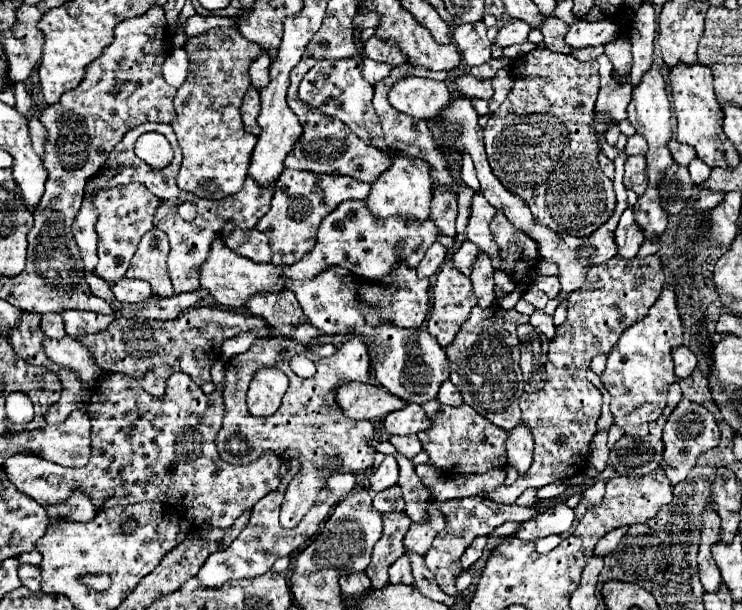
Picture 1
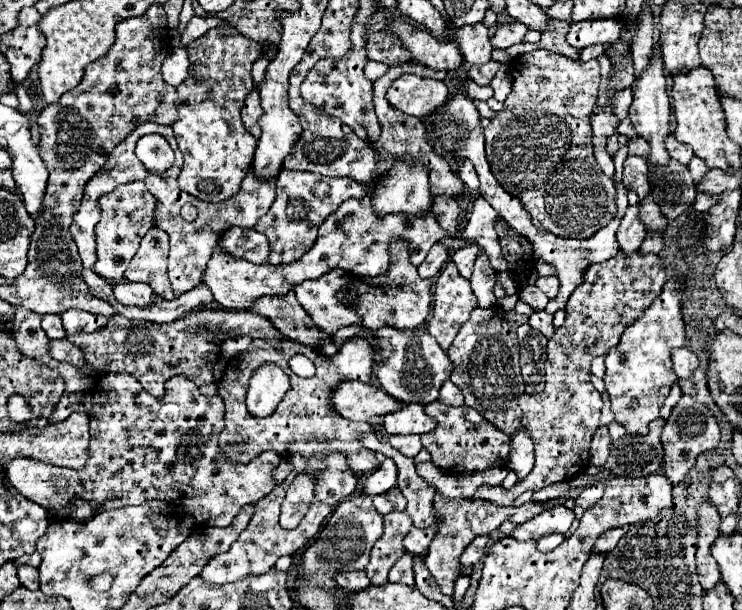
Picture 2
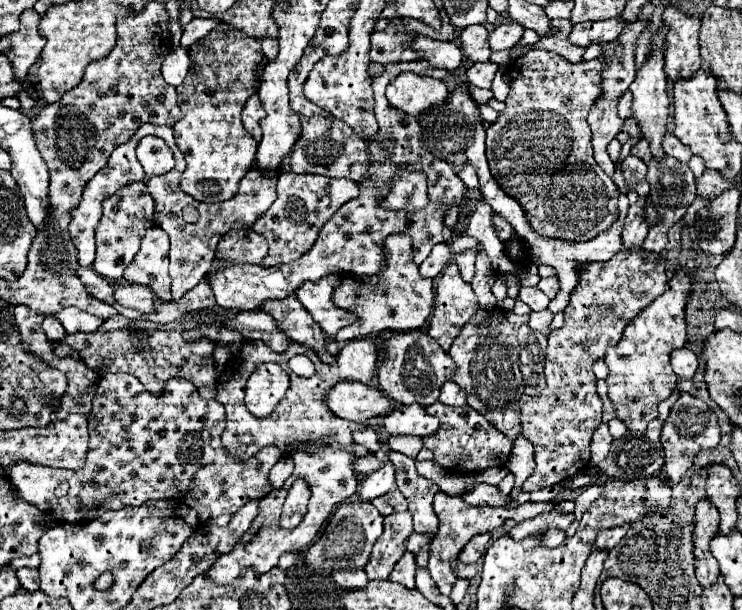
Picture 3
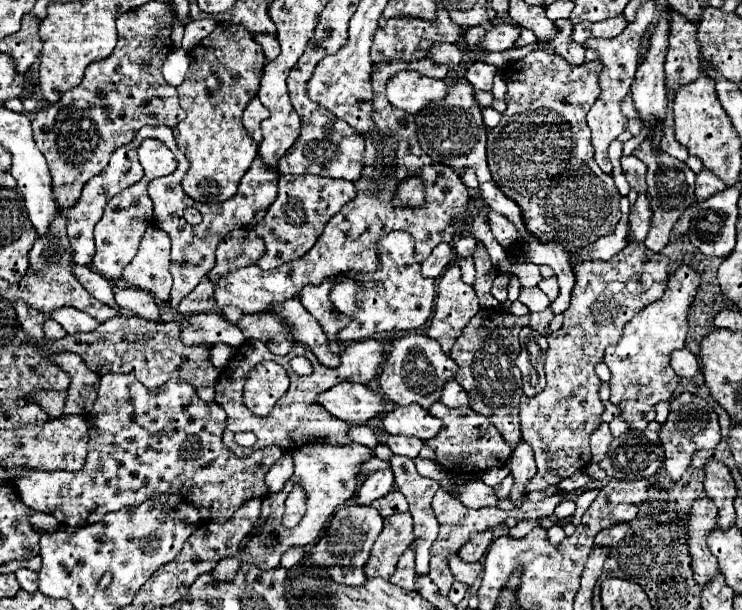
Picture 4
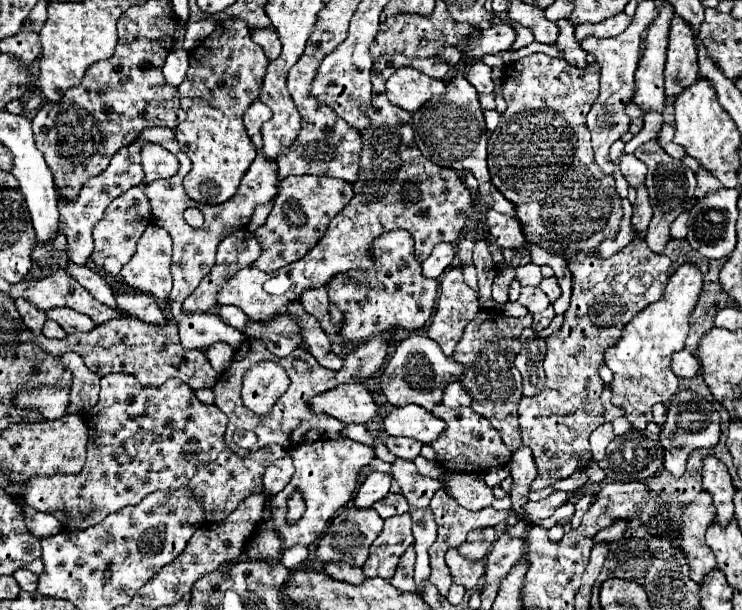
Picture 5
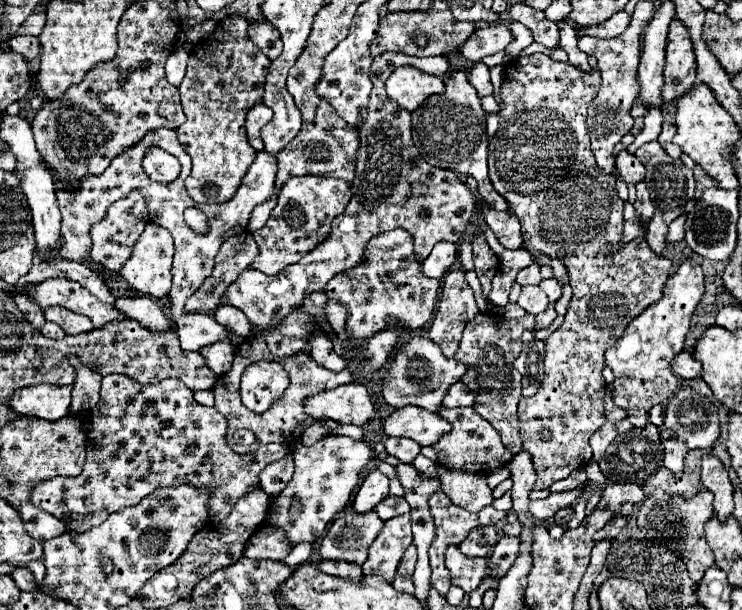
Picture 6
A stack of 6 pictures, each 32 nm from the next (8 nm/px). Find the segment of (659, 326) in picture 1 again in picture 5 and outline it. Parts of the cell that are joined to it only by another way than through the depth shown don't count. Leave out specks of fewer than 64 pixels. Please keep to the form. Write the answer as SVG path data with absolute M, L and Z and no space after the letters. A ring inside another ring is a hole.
M686 262L670 278L664 288L664 296L636 314L624 328L618 344L606 350L606 366L614 372L612 404L620 404L628 422L642 430L652 420L652 406L668 402L678 390L678 378L670 368L672 354L684 348L688 334L688 320L702 292L702 272Z

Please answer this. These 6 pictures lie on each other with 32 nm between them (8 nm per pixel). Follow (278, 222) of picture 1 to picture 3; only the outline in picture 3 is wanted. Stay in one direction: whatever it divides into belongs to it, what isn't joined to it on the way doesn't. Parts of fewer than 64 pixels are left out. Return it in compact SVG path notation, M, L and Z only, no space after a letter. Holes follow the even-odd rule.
M282 172L278 176L276 202L254 224L254 230L268 240L268 256L262 260L262 266L280 266L298 260L298 256L306 254L314 246L314 240L318 238L320 228L328 220L328 214L334 214L342 204L356 198L358 192L360 188L352 180L332 180L316 174Z

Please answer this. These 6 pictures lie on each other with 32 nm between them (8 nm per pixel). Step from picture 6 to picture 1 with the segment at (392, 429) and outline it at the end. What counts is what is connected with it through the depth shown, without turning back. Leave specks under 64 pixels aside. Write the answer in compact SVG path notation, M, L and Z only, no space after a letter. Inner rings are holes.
M406 404L402 410L390 412L384 418L384 428L388 434L418 434L432 426L426 412L418 404Z

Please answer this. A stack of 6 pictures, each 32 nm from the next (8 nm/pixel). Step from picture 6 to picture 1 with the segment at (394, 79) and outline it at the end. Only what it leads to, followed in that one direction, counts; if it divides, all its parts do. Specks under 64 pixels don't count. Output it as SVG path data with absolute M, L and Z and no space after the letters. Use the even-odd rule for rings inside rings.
M406 76L394 82L388 92L388 100L396 110L404 114L428 120L448 106L450 92L444 82Z

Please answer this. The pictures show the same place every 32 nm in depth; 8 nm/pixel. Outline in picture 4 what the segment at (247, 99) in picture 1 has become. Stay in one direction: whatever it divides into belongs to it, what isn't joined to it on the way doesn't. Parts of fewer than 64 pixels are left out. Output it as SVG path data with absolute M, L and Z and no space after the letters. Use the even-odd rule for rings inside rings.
M254 98L254 100L248 104L248 108L244 110L244 116L242 116L242 120L244 120L244 128L248 130L248 134L252 136L252 140L254 140L256 144L260 144L260 140L262 140L260 122L266 120L268 116L270 116L270 112L262 106L262 102L260 102L258 98Z

